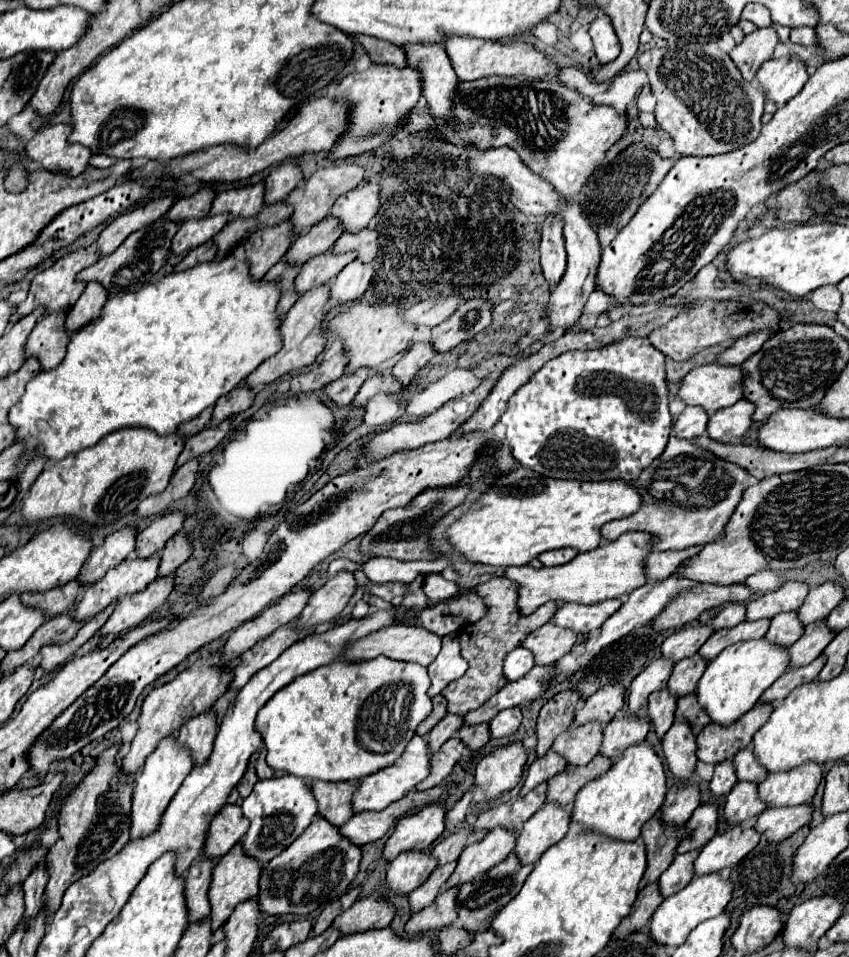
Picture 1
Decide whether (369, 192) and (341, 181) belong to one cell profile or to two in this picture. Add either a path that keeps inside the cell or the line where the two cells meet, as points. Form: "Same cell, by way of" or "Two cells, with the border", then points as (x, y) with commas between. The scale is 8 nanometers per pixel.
Two cells, with the border (331, 214), (332, 207), (341, 194), (355, 189), (366, 181)

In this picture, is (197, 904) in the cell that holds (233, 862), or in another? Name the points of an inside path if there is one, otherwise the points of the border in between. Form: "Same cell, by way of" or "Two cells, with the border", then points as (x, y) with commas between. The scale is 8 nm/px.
Two cells, with the border (209, 918), (211, 913), (211, 907), (210, 902), (208, 901), (208, 889), (210, 888), (212, 882), (212, 869), (217, 865), (217, 860)

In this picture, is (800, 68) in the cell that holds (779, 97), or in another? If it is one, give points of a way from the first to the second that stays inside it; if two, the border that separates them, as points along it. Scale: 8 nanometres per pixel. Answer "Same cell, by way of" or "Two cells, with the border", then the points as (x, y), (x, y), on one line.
Same cell, by way of (797, 79)

